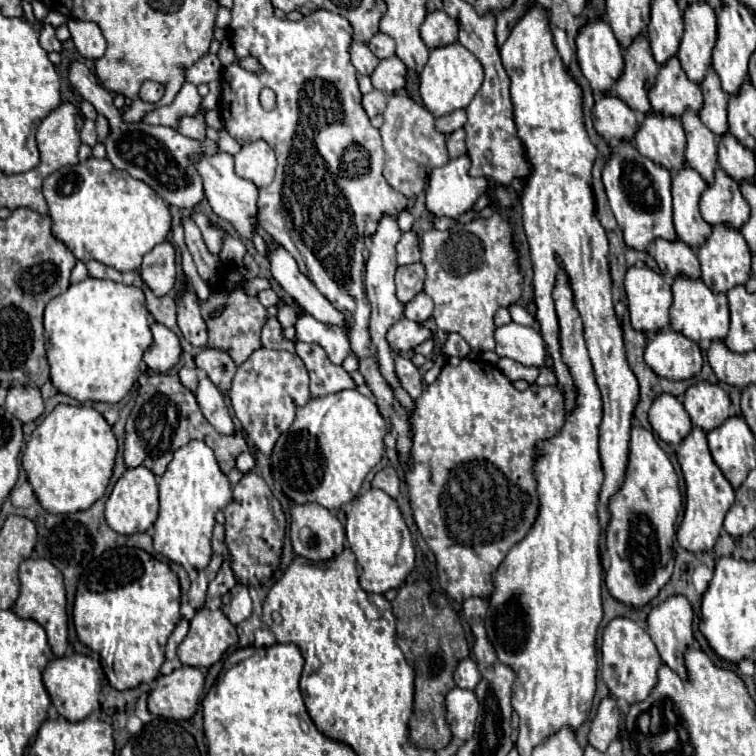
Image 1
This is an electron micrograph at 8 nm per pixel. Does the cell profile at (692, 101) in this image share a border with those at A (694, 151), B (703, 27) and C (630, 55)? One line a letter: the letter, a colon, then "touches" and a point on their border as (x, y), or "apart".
A: touches (686, 110)
B: touches (684, 71)
C: touches (651, 86)

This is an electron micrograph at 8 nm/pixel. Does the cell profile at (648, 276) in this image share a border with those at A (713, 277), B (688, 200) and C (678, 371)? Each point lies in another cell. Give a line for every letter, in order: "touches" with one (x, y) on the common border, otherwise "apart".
A: apart
B: apart
C: touches (662, 328)

